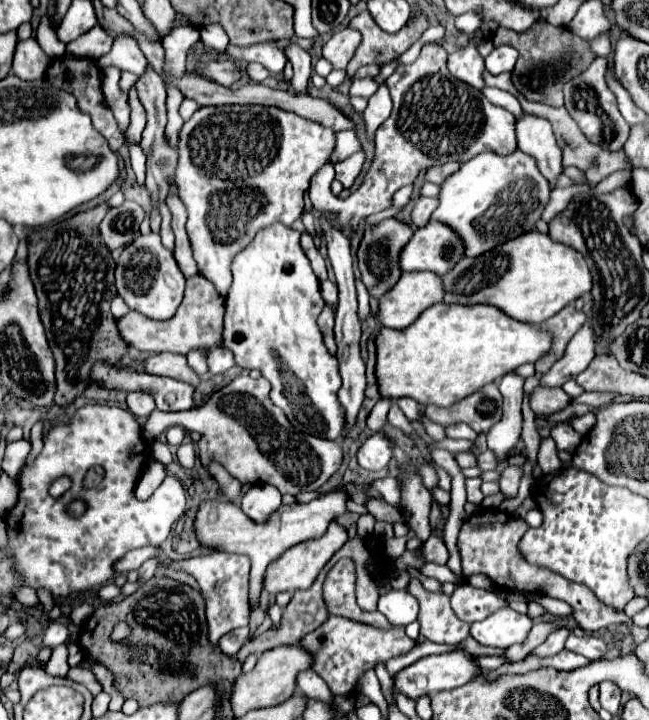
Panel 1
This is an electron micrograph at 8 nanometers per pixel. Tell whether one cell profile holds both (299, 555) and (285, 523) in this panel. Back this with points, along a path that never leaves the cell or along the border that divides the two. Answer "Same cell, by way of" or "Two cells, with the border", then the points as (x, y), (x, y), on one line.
Two cells, with the border (264, 589), (263, 579), (269, 563), (278, 559), (287, 549), (293, 548), (299, 543), (321, 538), (329, 528), (329, 525)

